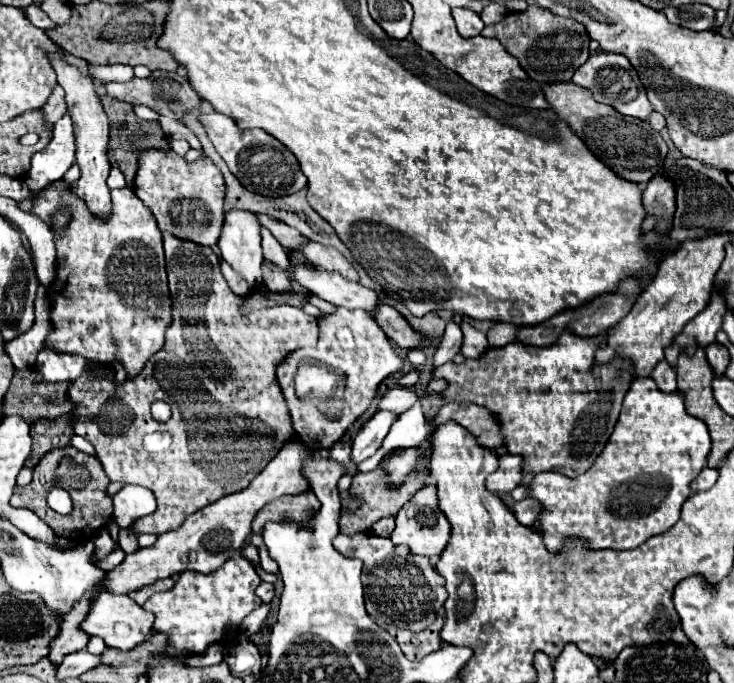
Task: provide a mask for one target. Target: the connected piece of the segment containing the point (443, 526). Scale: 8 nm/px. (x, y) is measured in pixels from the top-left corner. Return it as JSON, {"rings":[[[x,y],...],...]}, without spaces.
{"rings":[[[428,480],[428,486],[420,492],[416,492],[398,512],[396,516],[396,528],[390,536],[390,540],[394,544],[404,544],[410,548],[412,554],[424,554],[424,556],[440,556],[442,550],[446,548],[450,538],[450,524],[444,516],[444,512],[440,512],[438,504],[436,504],[436,486],[434,480]]]}

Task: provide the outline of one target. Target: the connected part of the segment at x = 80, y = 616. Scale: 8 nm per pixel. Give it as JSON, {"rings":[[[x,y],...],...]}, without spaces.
{"rings":[[[88,596],[84,600],[80,600],[70,614],[66,614],[62,618],[62,624],[60,624],[60,634],[52,640],[52,648],[50,648],[50,654],[48,658],[52,660],[52,664],[60,664],[62,658],[70,652],[78,652],[78,650],[84,650],[86,644],[88,644],[88,634],[84,634],[78,626],[80,622],[84,620],[88,612]]]}

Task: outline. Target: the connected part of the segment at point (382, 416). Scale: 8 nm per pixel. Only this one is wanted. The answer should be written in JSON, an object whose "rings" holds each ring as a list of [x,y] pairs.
{"rings":[[[376,412],[358,432],[358,436],[354,438],[354,446],[352,446],[352,458],[354,462],[366,460],[370,458],[384,442],[392,422],[396,420],[396,416],[392,412]]]}

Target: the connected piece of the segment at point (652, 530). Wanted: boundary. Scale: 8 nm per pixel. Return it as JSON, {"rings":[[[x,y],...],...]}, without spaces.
{"rings":[[[652,378],[634,380],[626,392],[618,424],[590,470],[576,478],[558,472],[542,472],[532,480],[530,496],[540,500],[544,506],[544,512],[534,526],[544,534],[546,548],[558,552],[566,536],[580,536],[588,538],[590,546],[596,550],[628,550],[640,546],[650,536],[666,532],[680,520],[680,508],[690,496],[688,484],[706,466],[710,444],[708,426],[686,412],[684,396],[680,396],[680,392],[660,392]]]}

